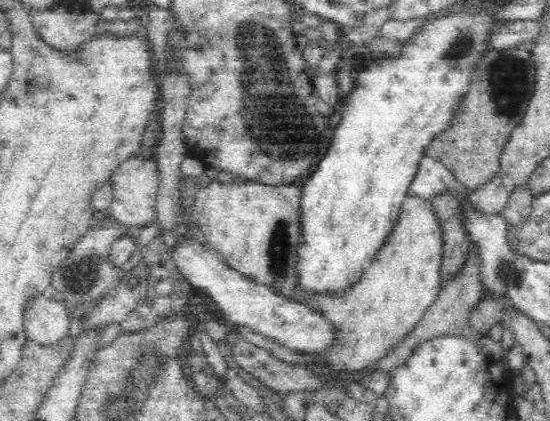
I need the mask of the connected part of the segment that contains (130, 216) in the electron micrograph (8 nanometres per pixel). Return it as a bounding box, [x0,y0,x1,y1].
[110,152,160,233]

